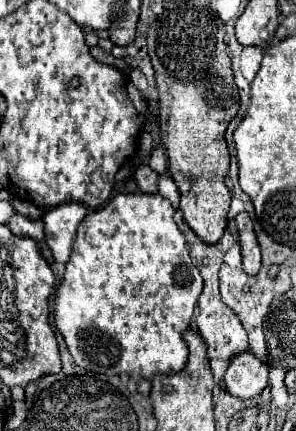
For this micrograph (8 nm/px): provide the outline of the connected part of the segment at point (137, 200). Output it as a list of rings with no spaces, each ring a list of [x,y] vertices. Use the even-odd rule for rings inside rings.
[[[136,191],[136,193],[118,193],[108,203],[104,203],[100,209],[90,211],[82,219],[82,223],[78,225],[70,261],[66,263],[64,277],[62,277],[62,281],[60,281],[60,285],[56,287],[56,293],[54,293],[54,319],[56,319],[56,327],[62,333],[64,343],[68,347],[72,359],[80,367],[90,369],[94,373],[104,373],[104,375],[128,373],[128,375],[136,375],[136,377],[142,377],[142,379],[150,379],[152,375],[158,375],[158,373],[172,375],[172,373],[178,373],[180,369],[184,369],[186,359],[188,359],[188,347],[182,339],[182,333],[190,327],[194,305],[196,305],[200,293],[202,293],[202,277],[198,273],[198,267],[196,267],[194,259],[190,257],[190,249],[186,245],[186,239],[184,239],[184,235],[180,233],[180,229],[174,221],[174,207],[170,205],[170,201],[164,199],[162,195],[148,195],[148,193],[140,193],[140,191]]]

